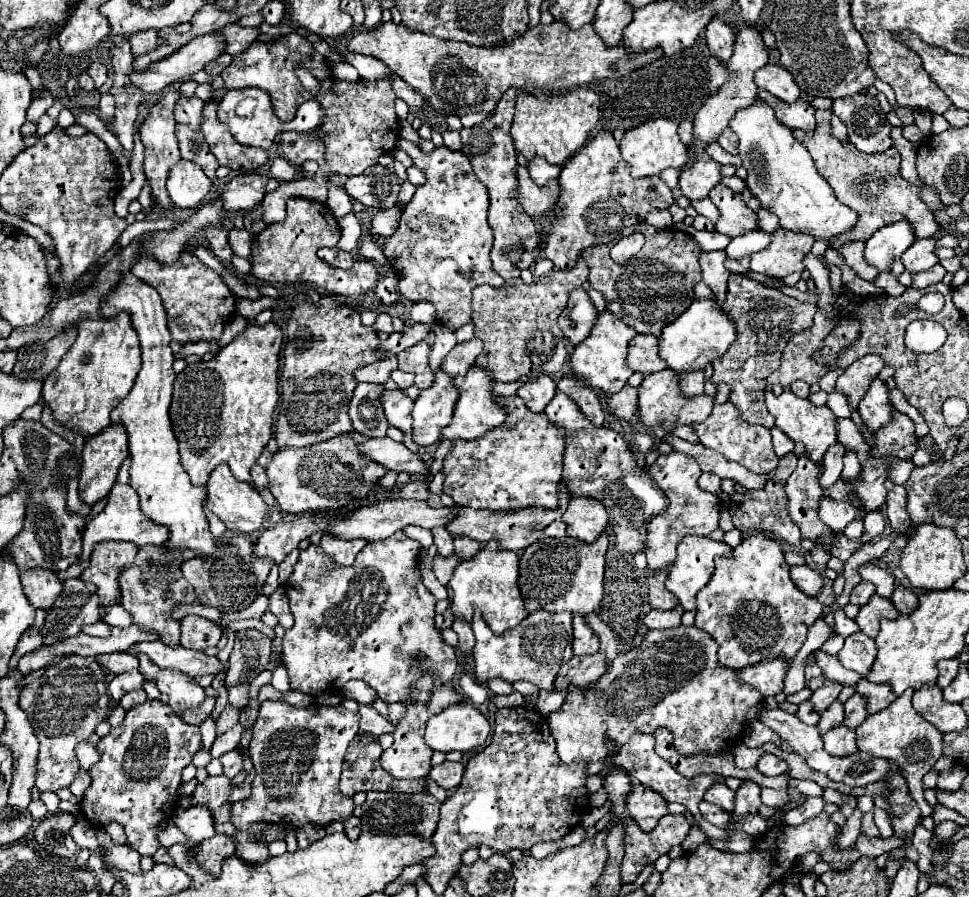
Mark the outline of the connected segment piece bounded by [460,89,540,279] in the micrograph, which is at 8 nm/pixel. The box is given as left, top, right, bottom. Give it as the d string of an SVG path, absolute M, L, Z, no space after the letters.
M510 89L502 95L494 115L486 119L484 123L478 123L470 129L462 129L462 153L472 155L472 167L476 177L488 187L490 193L490 211L488 211L488 223L494 231L494 245L492 245L492 267L494 271L504 277L520 277L520 271L526 267L532 267L532 263L538 257L538 233L534 227L534 221L530 215L522 211L522 207L516 203L518 193L518 179L514 177L514 167L518 167L514 141L510 137L510 123L512 123L512 111L514 111L514 99L522 93L520 89Z

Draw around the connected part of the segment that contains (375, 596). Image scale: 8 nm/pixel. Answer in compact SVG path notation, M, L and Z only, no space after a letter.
M396 531L390 539L368 543L356 557L356 567L340 567L318 545L310 545L300 551L300 559L294 565L292 575L286 581L286 595L290 599L290 611L294 615L294 627L284 633L282 641L282 663L290 677L290 687L302 693L334 691L346 681L362 679L368 683L380 699L386 703L406 701L410 685L418 681L422 669L412 667L412 655L424 653L424 671L434 673L436 681L446 683L454 677L458 667L456 653L442 641L440 631L434 627L434 595L424 587L416 557L420 543Z

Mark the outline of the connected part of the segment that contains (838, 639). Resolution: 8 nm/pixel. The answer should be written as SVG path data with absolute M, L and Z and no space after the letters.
M835 634L832 638L828 639L822 646L822 650L831 655L837 655L844 645L845 638L839 634Z

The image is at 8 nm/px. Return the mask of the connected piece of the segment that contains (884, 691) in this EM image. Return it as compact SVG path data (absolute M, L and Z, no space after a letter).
M860 679L856 685L856 691L866 695L870 707L870 715L882 711L884 707L888 707L892 703L892 689L888 683L870 683L868 679Z

